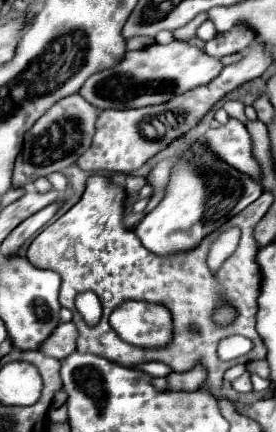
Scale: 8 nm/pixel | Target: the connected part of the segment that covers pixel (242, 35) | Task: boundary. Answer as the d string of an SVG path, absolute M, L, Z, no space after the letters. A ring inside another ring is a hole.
M238 25L232 27L230 31L218 33L214 39L210 39L204 47L204 51L212 57L222 57L222 55L230 55L236 51L244 51L258 35L254 35L254 31L250 31L250 27L246 25Z

